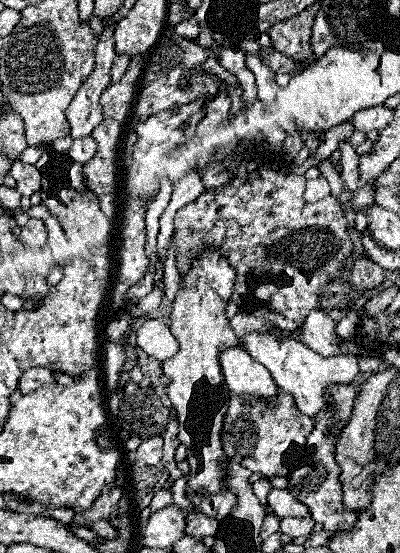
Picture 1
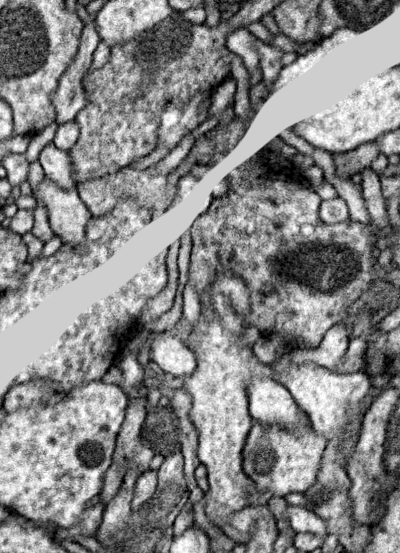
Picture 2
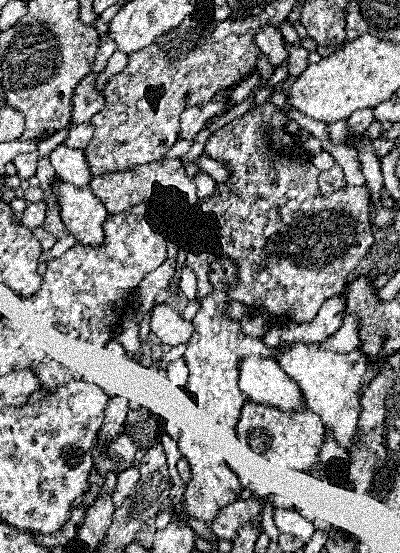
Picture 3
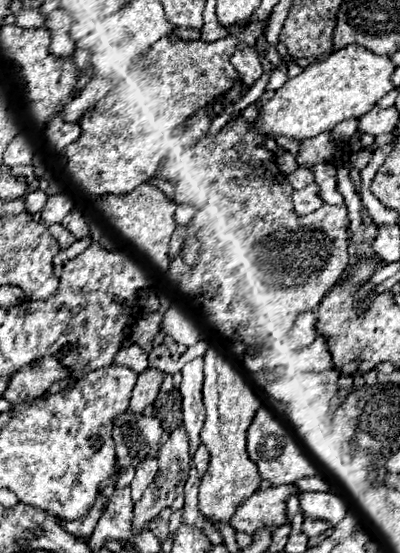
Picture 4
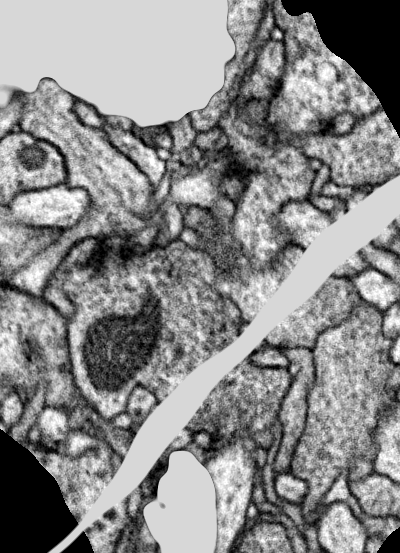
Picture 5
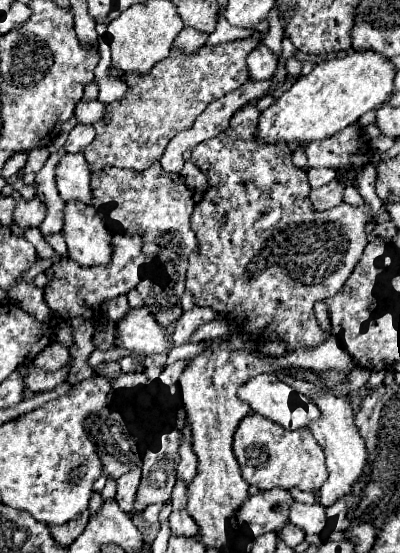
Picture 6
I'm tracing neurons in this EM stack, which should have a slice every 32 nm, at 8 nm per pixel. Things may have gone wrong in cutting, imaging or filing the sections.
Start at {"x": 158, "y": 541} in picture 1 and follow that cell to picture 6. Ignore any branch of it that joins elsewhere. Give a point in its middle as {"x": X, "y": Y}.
{"x": 188, "y": 551}

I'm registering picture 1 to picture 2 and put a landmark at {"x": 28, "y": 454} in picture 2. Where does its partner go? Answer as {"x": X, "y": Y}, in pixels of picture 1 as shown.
{"x": 44, "y": 441}

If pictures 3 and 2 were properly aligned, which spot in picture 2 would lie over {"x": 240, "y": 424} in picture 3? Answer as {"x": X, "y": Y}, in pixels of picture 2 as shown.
{"x": 247, "y": 448}

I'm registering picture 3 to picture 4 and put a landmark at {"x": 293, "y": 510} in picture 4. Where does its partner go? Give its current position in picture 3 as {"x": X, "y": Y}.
{"x": 270, "y": 524}

